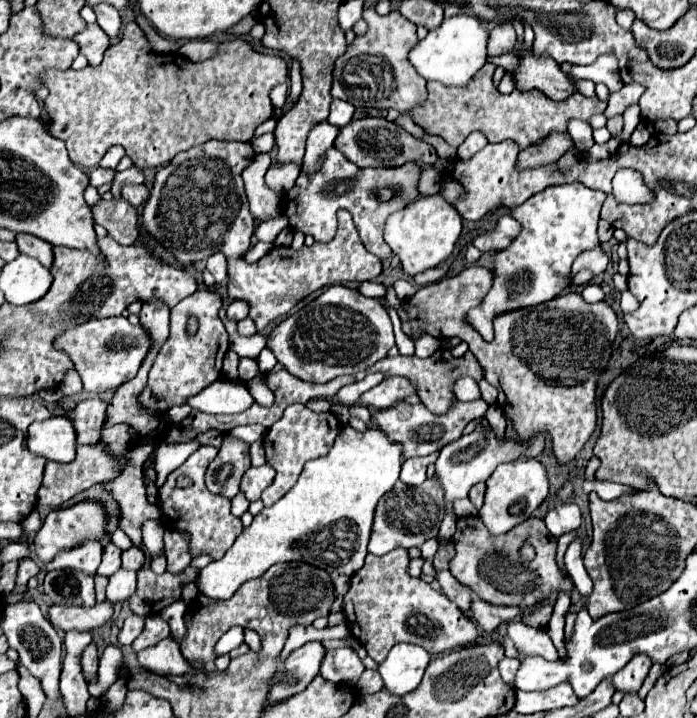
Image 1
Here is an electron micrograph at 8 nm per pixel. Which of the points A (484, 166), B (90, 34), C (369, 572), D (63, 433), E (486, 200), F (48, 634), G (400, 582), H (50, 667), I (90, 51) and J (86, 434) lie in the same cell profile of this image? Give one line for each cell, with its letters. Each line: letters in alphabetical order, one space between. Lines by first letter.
A E
B I
C G
D
F H
J

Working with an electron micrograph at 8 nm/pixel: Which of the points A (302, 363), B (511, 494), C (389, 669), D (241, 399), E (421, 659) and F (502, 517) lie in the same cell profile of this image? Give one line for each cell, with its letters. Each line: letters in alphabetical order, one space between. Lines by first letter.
A
B F
C E
D

